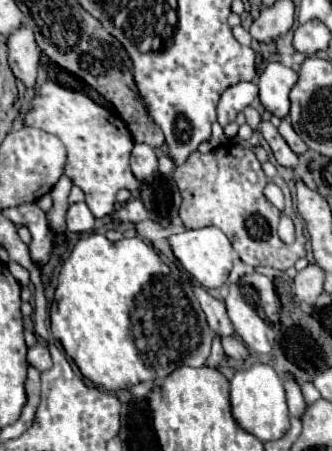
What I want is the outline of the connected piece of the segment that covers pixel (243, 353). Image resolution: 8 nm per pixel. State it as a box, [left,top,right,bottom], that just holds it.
[221,336,249,360]

